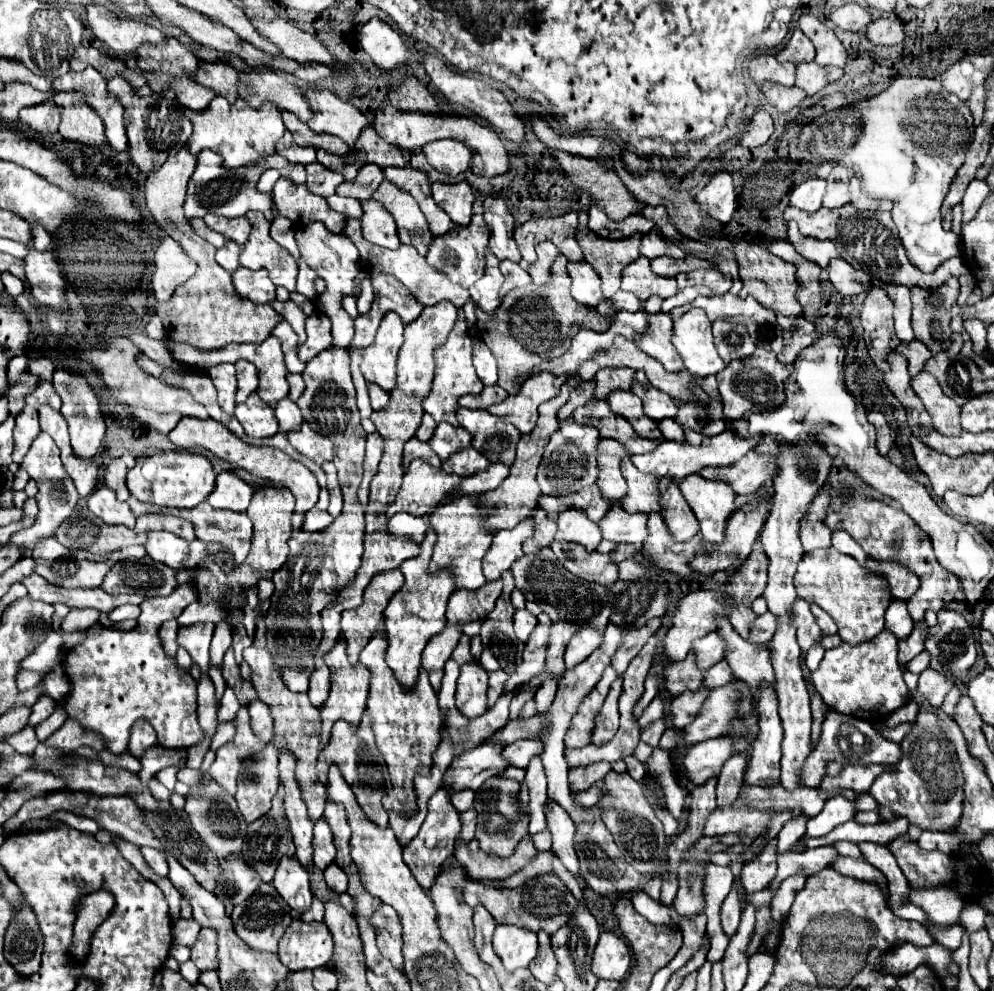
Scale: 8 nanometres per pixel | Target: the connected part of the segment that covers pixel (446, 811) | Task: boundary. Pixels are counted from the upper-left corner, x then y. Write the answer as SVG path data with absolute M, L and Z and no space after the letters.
M440 787L428 801L428 815L426 815L426 821L422 823L420 833L403 846L402 850L406 865L412 869L412 875L426 891L432 889L444 863L454 855L454 843L458 841L458 837L460 837L460 811L452 805L450 791L446 787Z

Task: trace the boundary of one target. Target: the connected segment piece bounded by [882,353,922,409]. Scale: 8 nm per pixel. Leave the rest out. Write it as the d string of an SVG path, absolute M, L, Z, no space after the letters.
M900 353L896 355L890 355L888 357L888 365L890 365L890 371L888 373L882 373L882 381L884 385L898 397L898 401L904 405L904 407L912 407L912 409L920 409L920 399L916 397L916 393L912 391L910 387L910 375L906 371L906 361Z

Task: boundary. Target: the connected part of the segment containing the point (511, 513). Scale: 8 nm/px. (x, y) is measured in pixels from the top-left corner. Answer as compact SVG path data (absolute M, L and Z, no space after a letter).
M562 395L548 401L548 403L542 403L538 407L538 425L532 433L528 435L522 435L520 437L520 443L518 443L518 451L516 451L516 459L514 463L510 465L510 475L502 481L502 485L494 491L488 491L484 495L476 495L476 501L482 505L482 507L488 507L488 509L496 509L496 511L490 511L488 513L488 523L484 523L484 527L488 527L488 531L492 531L492 535L496 531L502 531L502 529L512 529L516 527L516 523L520 523L522 519L530 517L534 507L536 507L536 501L540 497L540 487L536 483L536 469L540 465L540 459L542 459L542 453L544 453L544 447L548 445L550 441L550 435L558 429L560 421L556 419L556 411L562 407Z

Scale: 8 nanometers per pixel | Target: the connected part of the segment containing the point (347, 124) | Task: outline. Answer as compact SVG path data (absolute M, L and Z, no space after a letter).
M302 89L302 95L308 99L312 111L312 119L306 125L316 133L332 133L342 137L352 147L360 131L370 125L364 113L360 113L351 103L340 101L326 89Z

